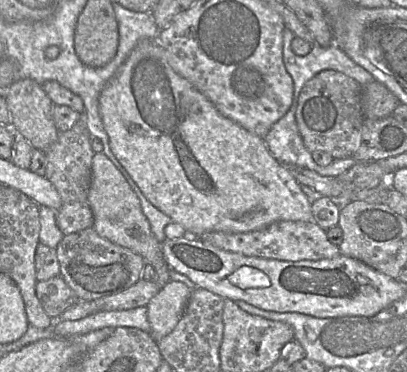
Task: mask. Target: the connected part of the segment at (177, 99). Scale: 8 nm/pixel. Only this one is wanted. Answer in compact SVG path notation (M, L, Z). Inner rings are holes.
M156 38L141 39L106 83L99 96L99 113L104 129L109 137L111 151L116 159L136 183L145 198L172 221L180 224L186 235L201 237L208 232L245 233L258 231L278 221L313 221L311 202L301 188L301 184L289 170L279 163L269 152L264 140L249 132L238 123L221 115L212 102L197 90L188 80L176 73L168 63L166 53Z

